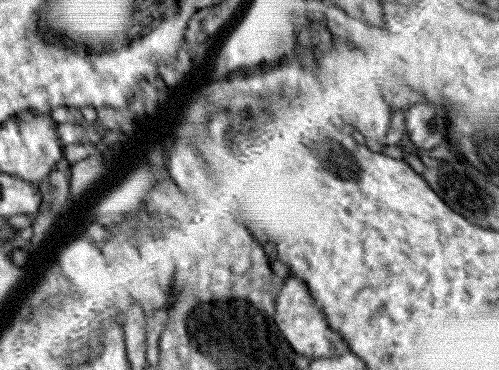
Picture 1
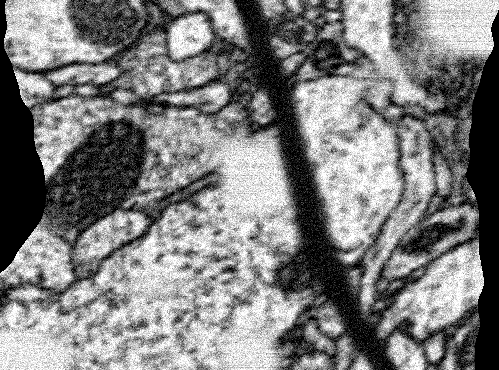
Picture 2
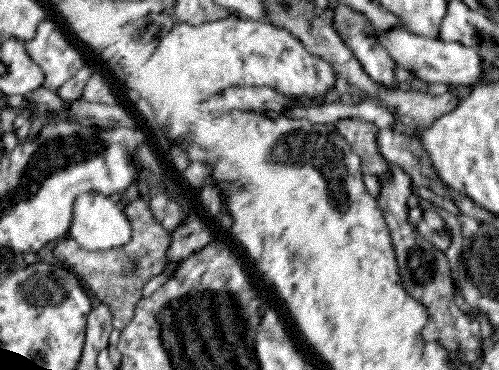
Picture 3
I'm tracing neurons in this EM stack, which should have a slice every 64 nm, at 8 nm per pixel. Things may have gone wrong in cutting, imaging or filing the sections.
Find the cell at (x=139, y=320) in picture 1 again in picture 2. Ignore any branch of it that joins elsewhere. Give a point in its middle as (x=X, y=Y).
(x=72, y=75)

